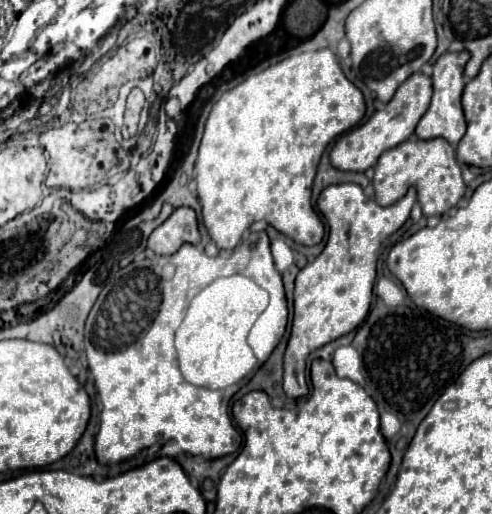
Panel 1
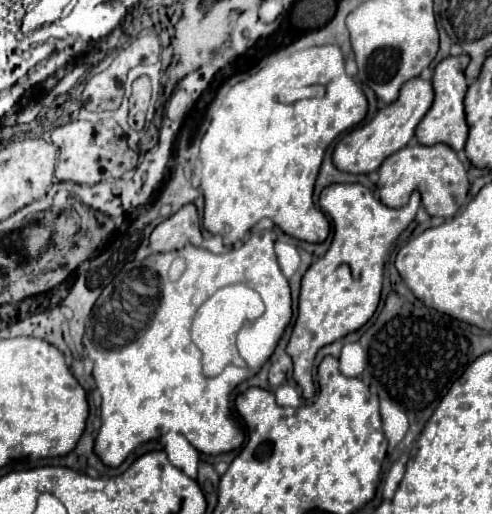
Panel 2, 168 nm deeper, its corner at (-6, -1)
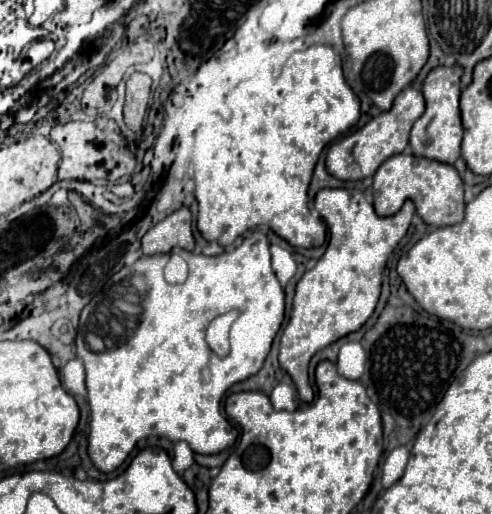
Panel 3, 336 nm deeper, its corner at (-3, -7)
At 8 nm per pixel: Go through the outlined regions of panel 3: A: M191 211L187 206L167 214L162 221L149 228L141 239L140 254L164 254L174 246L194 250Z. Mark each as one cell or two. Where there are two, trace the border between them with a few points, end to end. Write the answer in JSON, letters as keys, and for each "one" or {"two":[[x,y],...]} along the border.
{"A":"one"}

